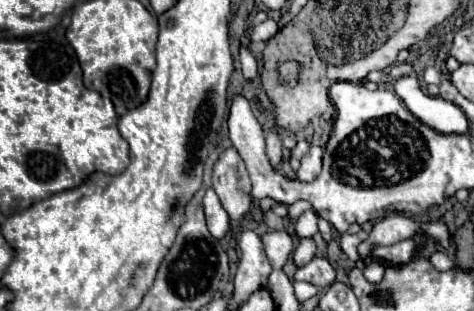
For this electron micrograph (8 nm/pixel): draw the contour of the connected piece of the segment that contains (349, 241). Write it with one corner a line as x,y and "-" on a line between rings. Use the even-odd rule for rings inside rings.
360,231
360,233
356,233
356,235
350,235
350,233
342,233
342,237
340,237
340,247
342,247
342,251
346,253
346,257
348,259
352,259
352,261
358,261
358,253
356,253
356,247
364,241
368,237
368,233
364,233
364,231

